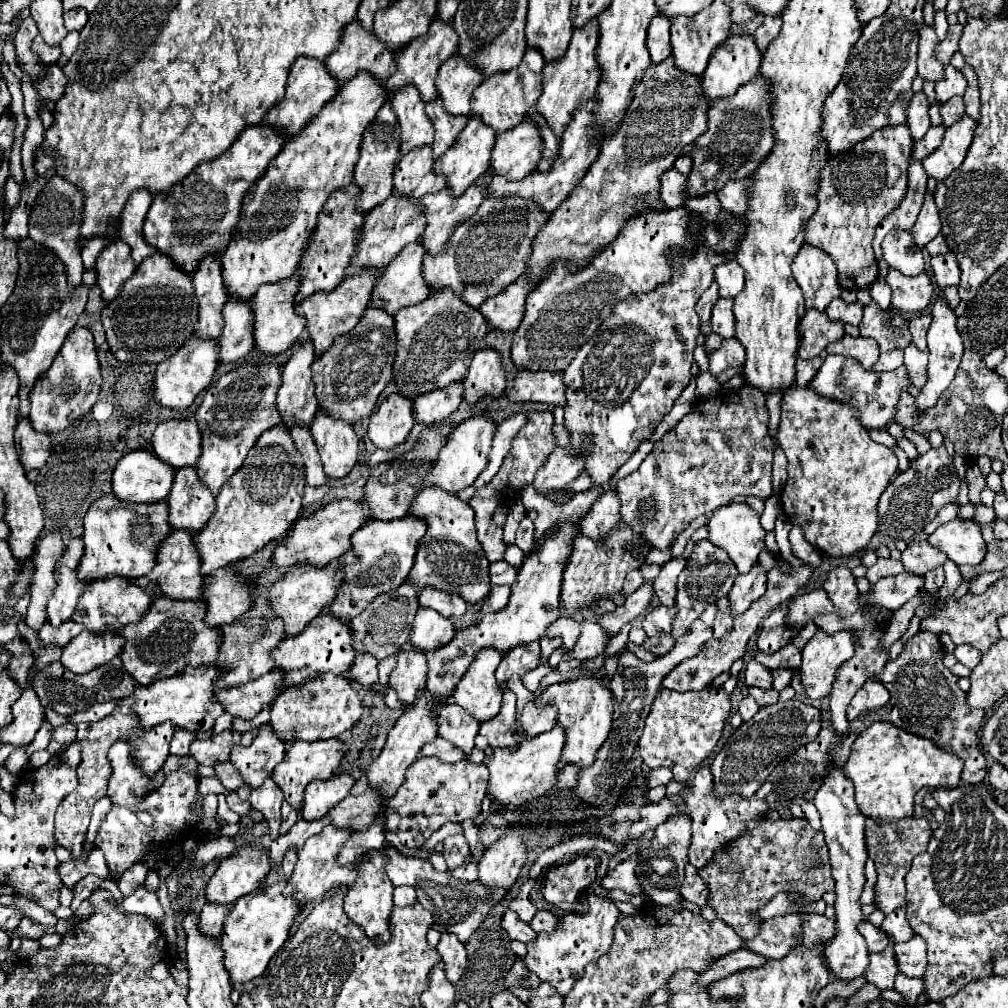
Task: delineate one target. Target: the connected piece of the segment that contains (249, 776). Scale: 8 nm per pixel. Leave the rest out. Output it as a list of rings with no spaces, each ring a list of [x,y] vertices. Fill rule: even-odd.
[[[270,724],[260,726],[258,736],[248,748],[236,746],[230,754],[230,762],[236,766],[236,770],[244,778],[244,784],[250,788],[262,786],[262,782],[272,774],[274,766],[280,764],[282,758],[284,744],[278,740]]]

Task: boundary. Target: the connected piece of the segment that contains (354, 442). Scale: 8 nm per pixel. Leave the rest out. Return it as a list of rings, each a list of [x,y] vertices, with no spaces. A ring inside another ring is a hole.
[[[318,410],[310,434],[318,446],[318,454],[328,478],[344,478],[358,462],[358,436],[352,426],[342,420],[332,420]]]

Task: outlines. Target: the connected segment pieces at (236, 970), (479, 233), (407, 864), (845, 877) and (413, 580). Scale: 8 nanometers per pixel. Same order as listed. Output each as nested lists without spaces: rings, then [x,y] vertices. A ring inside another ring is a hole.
[[[280,882],[278,886],[268,886],[258,892],[252,892],[252,896],[242,896],[236,906],[230,906],[224,930],[218,936],[218,946],[224,952],[224,966],[230,974],[232,988],[238,988],[262,976],[270,958],[286,942],[288,930],[300,908],[298,904],[294,904],[294,900],[290,900],[290,896],[284,896],[282,892],[284,884]]]
[[[518,198],[484,200],[476,214],[460,224],[446,248],[438,256],[426,256],[422,262],[422,276],[430,290],[450,288],[472,308],[478,308],[486,298],[496,296],[518,276],[526,272],[526,260],[530,258],[530,244],[538,230],[546,224],[550,214],[538,210],[538,206],[522,202]]]
[[[386,844],[382,852],[388,856],[386,874],[388,874],[390,882],[394,886],[412,886],[416,890],[418,902],[434,916],[434,922],[440,924],[446,932],[456,934],[458,940],[462,940],[462,944],[466,944],[470,940],[472,932],[482,924],[486,912],[494,906],[494,904],[486,904],[486,890],[482,888],[482,884],[478,884],[478,880],[474,880],[474,882],[454,880],[448,872],[434,870],[428,860],[422,860],[416,856],[406,856],[390,844]]]
[[[830,772],[826,776],[826,782],[822,782],[822,788],[818,790],[818,796],[814,798],[814,806],[820,812],[822,818],[822,832],[826,838],[828,854],[830,854],[830,866],[832,866],[832,876],[834,876],[834,892],[836,892],[836,934],[834,938],[826,944],[826,958],[828,966],[834,972],[838,980],[852,982],[854,978],[862,976],[866,972],[868,964],[868,950],[864,944],[862,934],[856,930],[856,924],[864,920],[862,910],[860,910],[860,894],[866,884],[864,876],[864,864],[866,864],[866,844],[864,844],[864,822],[866,818],[858,812],[854,804],[854,790],[850,788],[850,780],[846,780],[844,772]]]
[[[424,488],[418,492],[418,496],[414,496],[408,514],[422,518],[428,526],[416,550],[414,568],[408,576],[410,584],[414,584],[418,590],[432,586],[444,592],[454,592],[470,604],[482,602],[490,592],[490,562],[486,560],[484,550],[476,538],[474,510],[454,494],[442,492],[440,488]]]

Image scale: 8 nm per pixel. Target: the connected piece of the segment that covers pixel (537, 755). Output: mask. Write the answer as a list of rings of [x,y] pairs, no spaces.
[[[554,726],[550,732],[544,732],[534,740],[524,740],[516,750],[494,750],[486,760],[490,770],[486,796],[490,802],[498,802],[500,806],[522,806],[540,798],[556,782],[558,772],[554,772],[554,764],[558,764],[558,754],[562,754],[562,740],[562,728]]]

